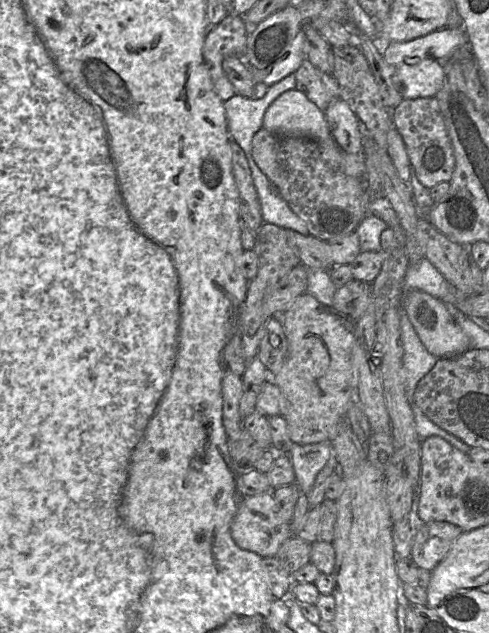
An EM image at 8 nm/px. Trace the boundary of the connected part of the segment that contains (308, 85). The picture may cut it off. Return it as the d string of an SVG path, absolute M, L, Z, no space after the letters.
M307 58L295 72L295 79L295 89L304 93L323 112L332 100L340 97L348 99L336 78L332 74L319 70Z

